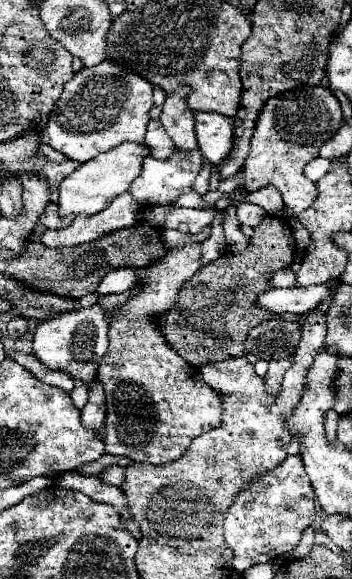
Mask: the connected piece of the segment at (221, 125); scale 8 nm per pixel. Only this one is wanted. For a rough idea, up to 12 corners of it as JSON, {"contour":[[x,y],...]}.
{"contour":[[195,115],[199,149],[219,165],[231,153],[231,117]]}

